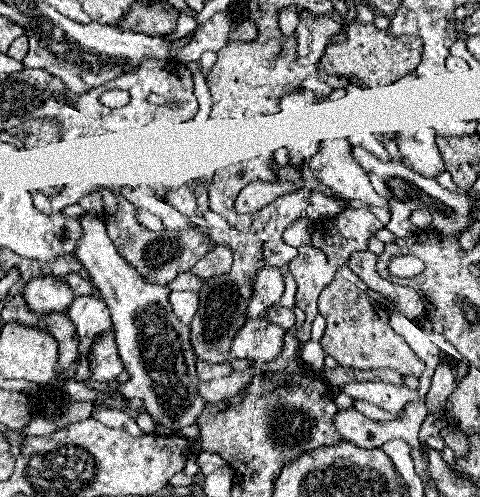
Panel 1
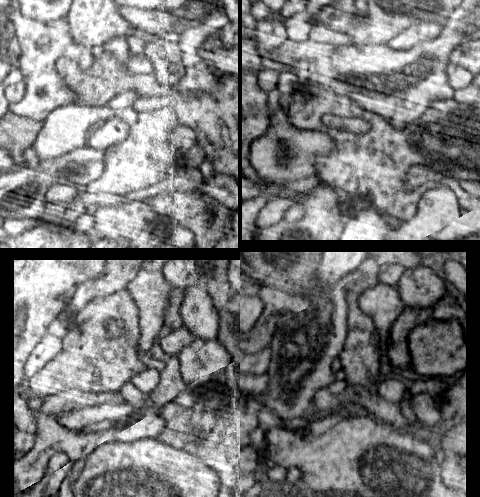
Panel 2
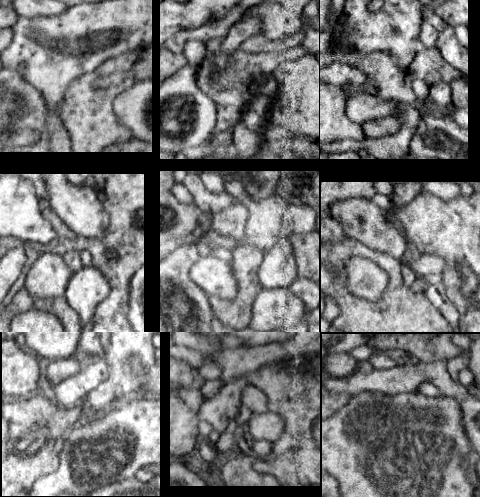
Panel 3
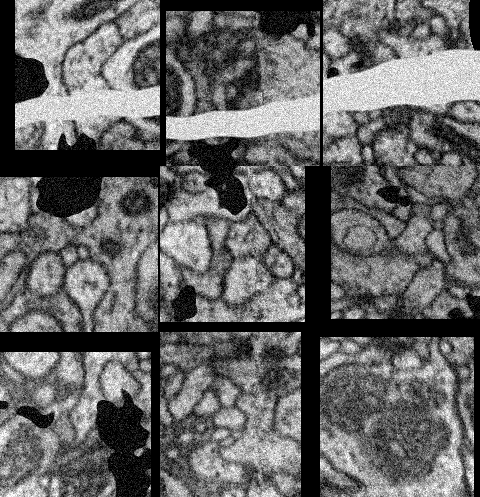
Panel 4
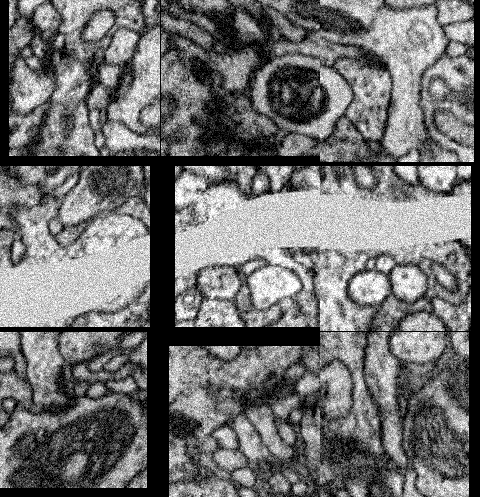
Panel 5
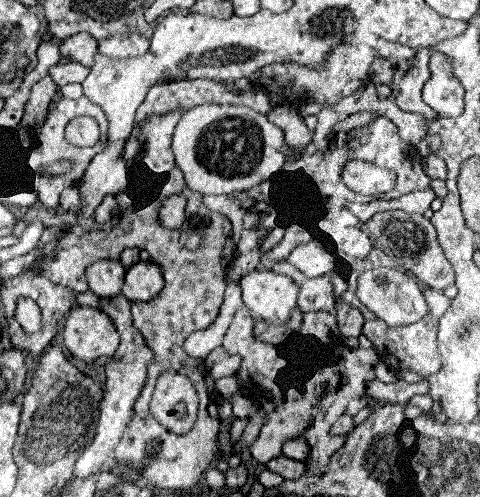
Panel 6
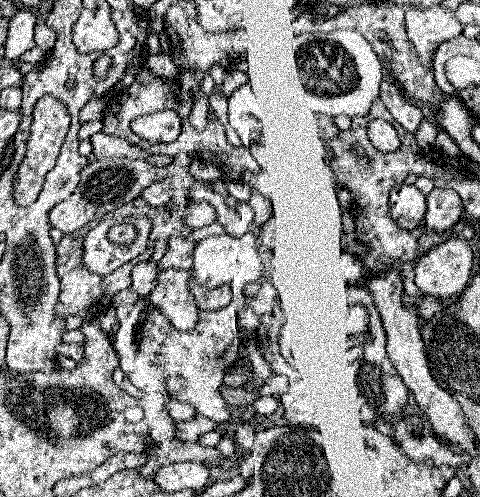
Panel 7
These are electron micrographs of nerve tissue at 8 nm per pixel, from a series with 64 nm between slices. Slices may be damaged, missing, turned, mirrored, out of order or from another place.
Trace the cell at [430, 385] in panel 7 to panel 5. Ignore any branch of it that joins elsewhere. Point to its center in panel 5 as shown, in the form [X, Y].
[382, 369]

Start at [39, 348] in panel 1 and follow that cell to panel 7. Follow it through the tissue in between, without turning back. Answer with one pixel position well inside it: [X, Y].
[445, 270]

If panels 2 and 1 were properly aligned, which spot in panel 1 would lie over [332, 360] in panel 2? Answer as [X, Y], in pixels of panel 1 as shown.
[131, 370]

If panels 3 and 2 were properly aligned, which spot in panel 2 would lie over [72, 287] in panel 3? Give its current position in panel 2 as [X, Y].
[397, 298]

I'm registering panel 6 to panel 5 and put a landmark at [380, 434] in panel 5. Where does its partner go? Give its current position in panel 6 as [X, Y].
[120, 428]

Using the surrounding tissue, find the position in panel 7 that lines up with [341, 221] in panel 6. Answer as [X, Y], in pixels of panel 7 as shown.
[176, 174]

